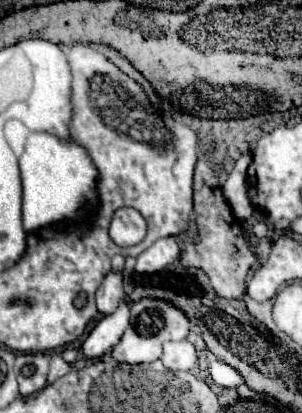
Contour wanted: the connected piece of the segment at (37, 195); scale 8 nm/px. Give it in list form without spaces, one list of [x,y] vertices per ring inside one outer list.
[[[32,133],[28,137],[28,151],[20,157],[20,173],[24,187],[22,219],[26,233],[64,219],[78,219],[78,211],[84,215],[98,199],[98,171],[86,149],[74,141],[62,141],[50,133]]]

